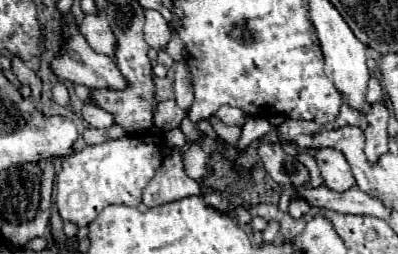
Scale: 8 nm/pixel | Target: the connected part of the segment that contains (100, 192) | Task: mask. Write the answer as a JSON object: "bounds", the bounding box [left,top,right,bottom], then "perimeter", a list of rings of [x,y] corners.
{"bounds":[55,134,165,226],"perimeter":[[[161,134],[147,136],[123,136],[117,140],[107,140],[103,144],[87,146],[63,158],[61,172],[55,178],[55,204],[59,216],[65,222],[77,226],[91,224],[97,214],[109,204],[127,204],[137,208],[141,204],[143,188],[161,168],[165,154],[165,140]]]}

